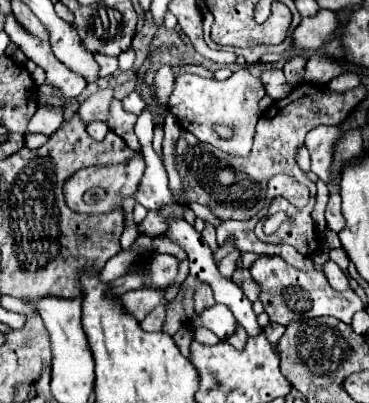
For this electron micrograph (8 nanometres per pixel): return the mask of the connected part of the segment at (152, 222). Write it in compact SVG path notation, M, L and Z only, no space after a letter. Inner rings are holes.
M148 212L148 218L138 226L140 234L148 234L148 236L160 236L164 234L164 216L160 212Z

